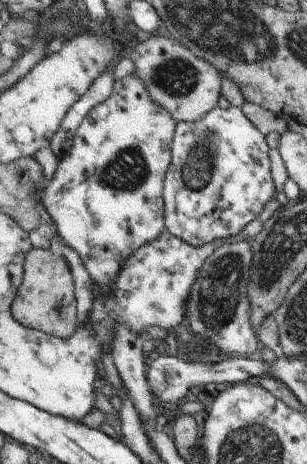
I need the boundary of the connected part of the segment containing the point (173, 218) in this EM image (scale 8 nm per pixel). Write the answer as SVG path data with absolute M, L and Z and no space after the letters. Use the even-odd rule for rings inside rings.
M234 105L224 109L217 106L199 121L182 121L177 124L172 164L165 180L165 221L167 229L174 236L193 244L195 247L203 247L205 244L213 242L223 242L225 239L230 240L236 234L240 234L252 220L260 219L260 214L264 212L266 204L274 198L276 198L276 186L274 186L272 168L270 168L270 146L266 142L266 135L254 126L254 123L248 118L243 109L239 109Z

